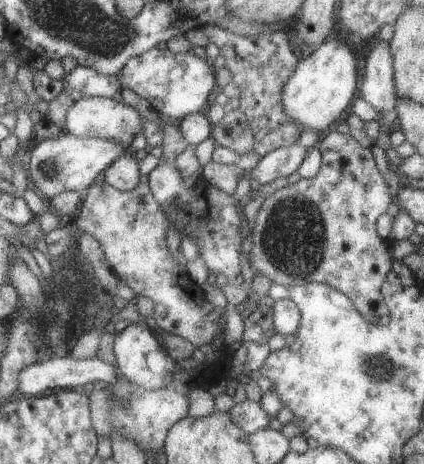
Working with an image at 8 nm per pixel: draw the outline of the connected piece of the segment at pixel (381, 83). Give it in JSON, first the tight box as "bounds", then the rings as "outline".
{"bounds":[359,38,397,134],"outline":[[[372,38],[371,46],[365,57],[364,74],[361,78],[359,96],[379,112],[376,120],[380,132],[389,134],[397,122],[395,111],[393,58],[389,41]]]}

